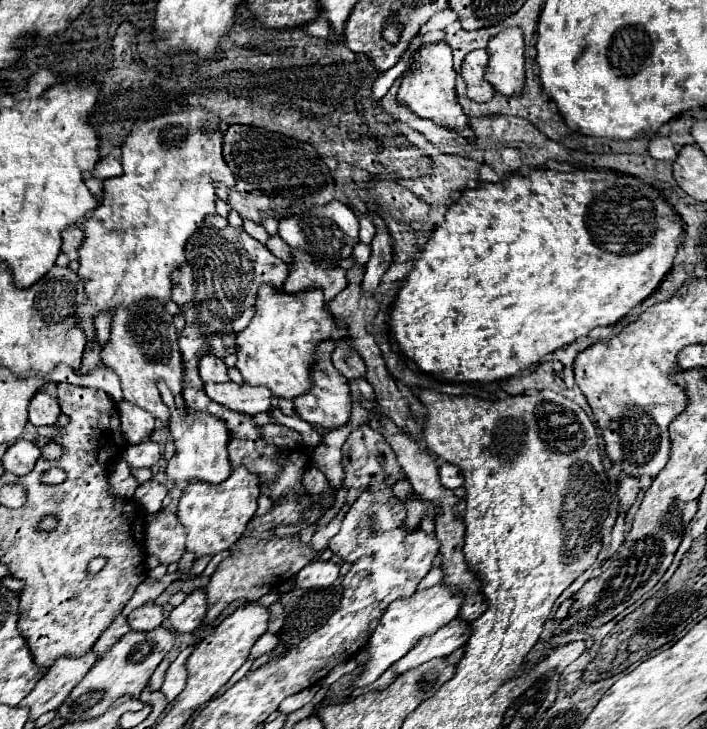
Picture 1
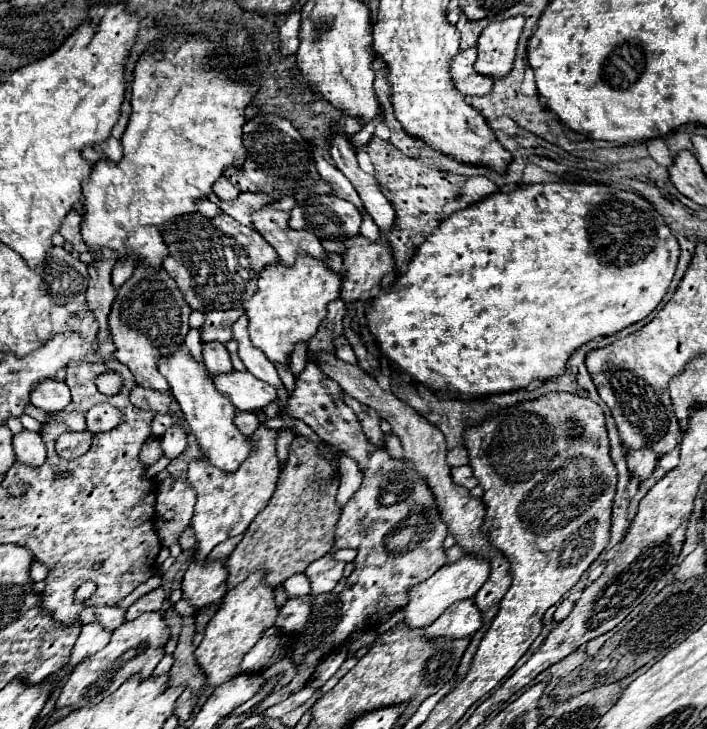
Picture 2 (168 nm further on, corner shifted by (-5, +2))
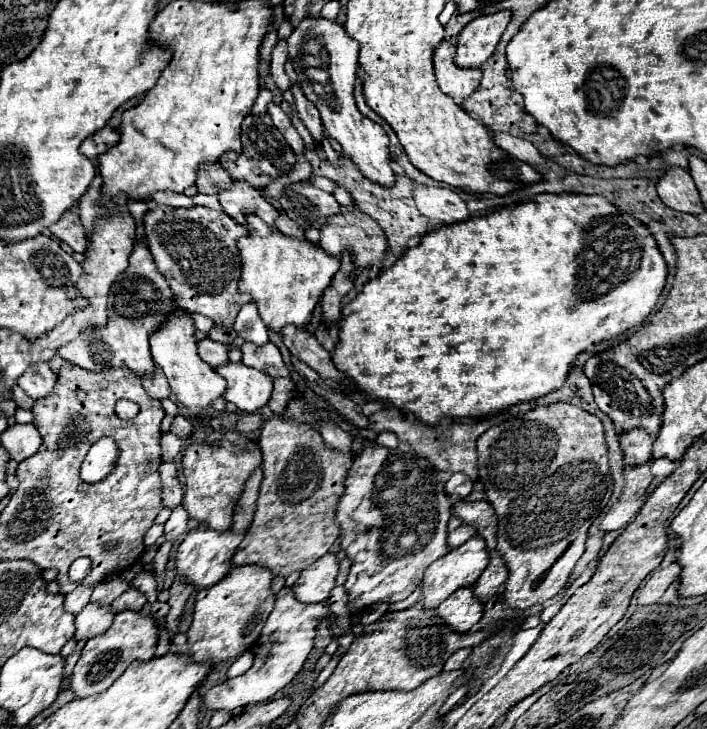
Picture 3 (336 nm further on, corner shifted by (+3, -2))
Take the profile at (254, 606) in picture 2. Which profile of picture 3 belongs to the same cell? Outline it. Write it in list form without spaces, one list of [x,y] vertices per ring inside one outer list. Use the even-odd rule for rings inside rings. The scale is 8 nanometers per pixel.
[[[246,564],[240,568],[232,568],[220,580],[220,584],[196,592],[192,626],[186,632],[190,644],[190,658],[194,662],[220,664],[252,648],[252,644],[260,638],[260,630],[266,622],[266,616],[272,612],[274,606],[274,594],[270,590],[272,578],[272,572],[268,572],[266,568]],[[264,606],[264,614],[258,614],[258,610]]]

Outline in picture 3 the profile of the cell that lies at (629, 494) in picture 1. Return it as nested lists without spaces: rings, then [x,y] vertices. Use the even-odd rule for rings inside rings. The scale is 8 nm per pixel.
[[[640,428],[630,430],[630,432],[626,432],[626,434],[620,436],[622,452],[634,464],[646,464],[650,460],[652,444],[654,444],[654,436],[648,436],[648,432],[640,430]]]

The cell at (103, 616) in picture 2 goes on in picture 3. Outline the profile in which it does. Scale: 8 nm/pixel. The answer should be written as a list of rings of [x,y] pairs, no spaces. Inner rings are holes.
[[[76,586],[70,594],[64,596],[64,610],[66,612],[72,612],[72,614],[78,614],[88,602],[90,602],[90,596],[92,596],[92,586]]]

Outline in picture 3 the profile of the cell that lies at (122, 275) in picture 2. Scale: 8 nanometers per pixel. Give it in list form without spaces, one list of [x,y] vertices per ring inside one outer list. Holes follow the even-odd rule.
[[[128,198],[127,202],[128,210],[130,210],[130,214],[134,216],[134,220],[136,222],[140,222],[142,220],[142,216],[146,214],[146,210],[150,208],[150,204],[146,202],[146,200],[138,200],[138,198]]]

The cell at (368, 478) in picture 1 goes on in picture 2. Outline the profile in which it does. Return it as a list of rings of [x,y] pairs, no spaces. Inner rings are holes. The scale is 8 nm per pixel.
[[[348,394],[344,396],[344,402],[356,412],[356,416],[358,416],[358,420],[360,420],[360,424],[362,424],[362,430],[364,430],[368,442],[374,442],[374,446],[384,448],[384,442],[386,442],[386,440],[384,440],[384,434],[382,434],[382,430],[380,430],[380,416],[378,416],[372,408],[360,404],[358,400],[354,400],[354,398],[348,396]]]

